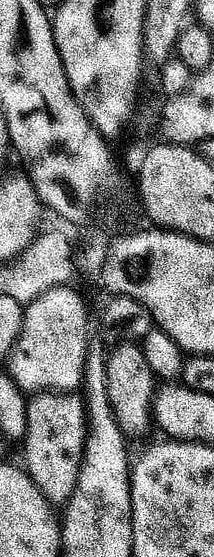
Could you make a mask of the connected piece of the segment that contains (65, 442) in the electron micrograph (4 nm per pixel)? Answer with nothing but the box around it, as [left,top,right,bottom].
[21,392,87,507]

